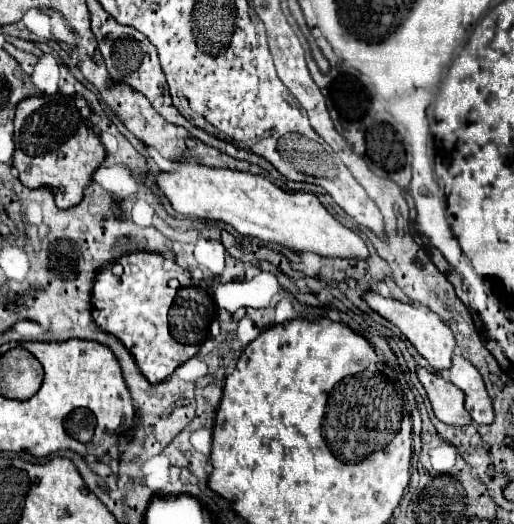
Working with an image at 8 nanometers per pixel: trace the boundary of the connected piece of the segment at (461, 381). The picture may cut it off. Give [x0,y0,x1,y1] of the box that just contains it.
[448,353,494,425]

